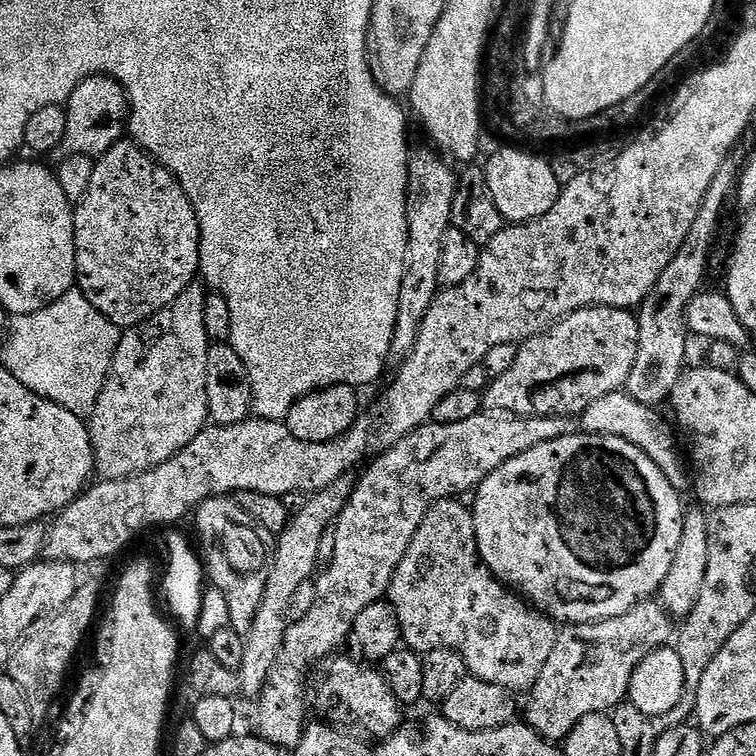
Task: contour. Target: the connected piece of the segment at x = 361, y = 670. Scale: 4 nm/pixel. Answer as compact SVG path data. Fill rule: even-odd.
M336 656L329 657L317 667L318 678L312 684L313 711L320 713L317 715L325 717L327 721L340 718L360 722L367 729L370 728L371 738L382 740L390 736L401 726L404 718L402 706L390 689L387 677L369 661L354 656Z

